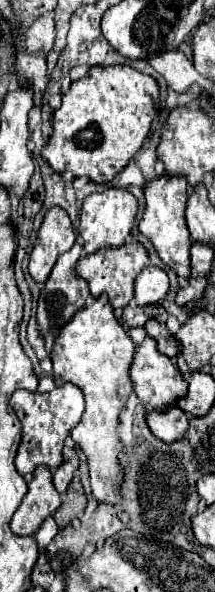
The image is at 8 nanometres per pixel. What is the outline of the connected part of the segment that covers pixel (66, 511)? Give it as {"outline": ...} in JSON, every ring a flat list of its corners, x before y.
{"outline":[[75,475,73,481,69,483,69,491,61,497,61,507,53,513,53,519,55,523,63,529,71,523,71,519,79,517,81,511,85,509,87,505,87,499,85,499,85,491,83,491,83,485,79,481,79,477]]}

